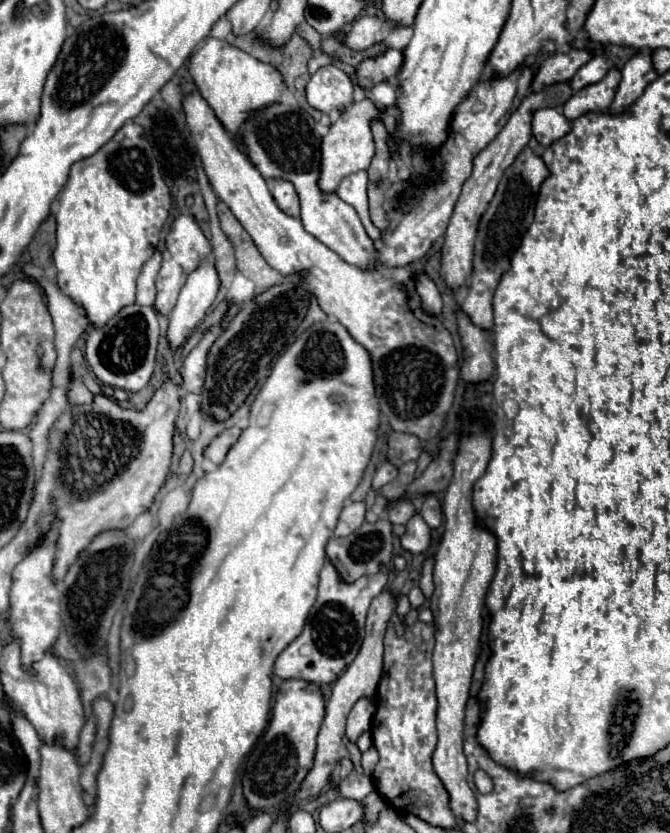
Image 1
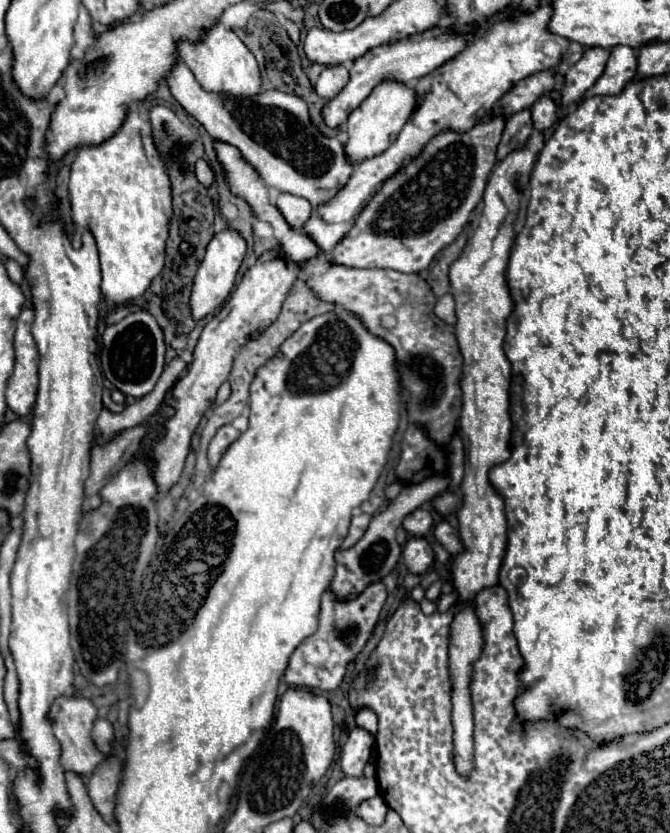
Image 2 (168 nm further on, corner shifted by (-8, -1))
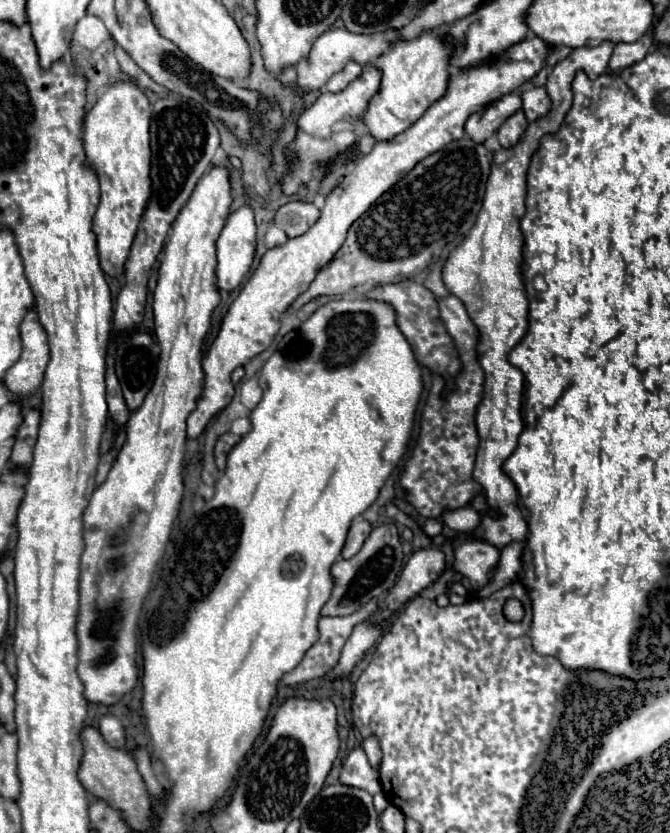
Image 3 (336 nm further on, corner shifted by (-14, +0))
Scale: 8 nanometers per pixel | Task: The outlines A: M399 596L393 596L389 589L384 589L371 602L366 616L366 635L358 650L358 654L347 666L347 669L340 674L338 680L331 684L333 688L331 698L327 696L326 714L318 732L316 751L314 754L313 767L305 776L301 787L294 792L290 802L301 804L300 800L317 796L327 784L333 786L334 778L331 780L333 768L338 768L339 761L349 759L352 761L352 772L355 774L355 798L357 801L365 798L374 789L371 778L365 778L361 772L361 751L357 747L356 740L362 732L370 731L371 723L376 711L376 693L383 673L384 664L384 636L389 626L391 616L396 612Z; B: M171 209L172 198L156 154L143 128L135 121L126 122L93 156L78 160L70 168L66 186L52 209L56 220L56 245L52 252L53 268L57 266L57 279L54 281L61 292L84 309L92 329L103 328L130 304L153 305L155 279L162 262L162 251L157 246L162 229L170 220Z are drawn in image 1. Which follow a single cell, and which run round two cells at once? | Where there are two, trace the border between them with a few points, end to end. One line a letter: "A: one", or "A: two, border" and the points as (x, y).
A: two, border (374, 698), (363, 695), (350, 708), (346, 716), (345, 734), (355, 742)
B: two, border (157, 248), (142, 264), (135, 280), (135, 302)

